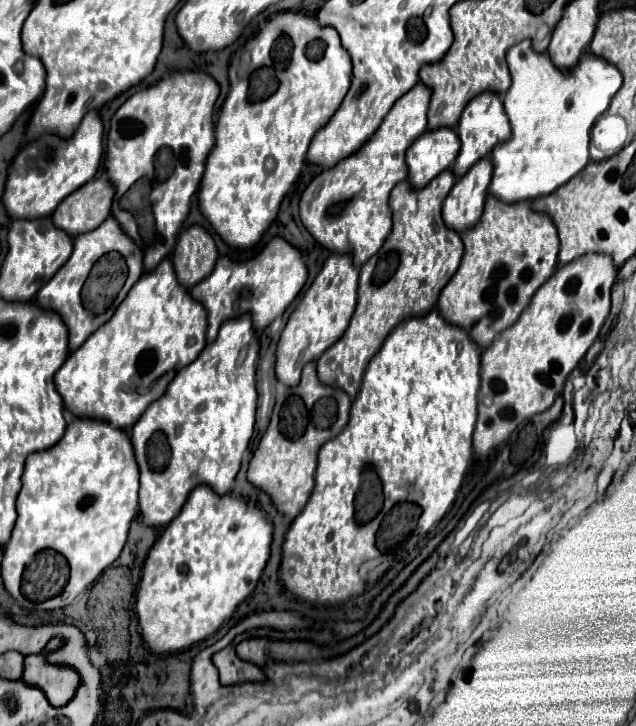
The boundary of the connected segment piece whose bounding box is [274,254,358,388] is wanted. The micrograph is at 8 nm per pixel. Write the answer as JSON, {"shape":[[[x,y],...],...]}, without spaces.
{"shape":[[[332,254],[324,262],[320,274],[314,278],[312,286],[300,298],[300,304],[296,306],[294,314],[290,314],[288,324],[280,336],[280,342],[276,346],[276,366],[274,366],[278,382],[292,388],[294,384],[298,384],[302,368],[308,362],[316,362],[326,348],[338,342],[338,336],[346,332],[346,324],[354,314],[356,290],[358,290],[358,268],[352,264],[352,256]]]}

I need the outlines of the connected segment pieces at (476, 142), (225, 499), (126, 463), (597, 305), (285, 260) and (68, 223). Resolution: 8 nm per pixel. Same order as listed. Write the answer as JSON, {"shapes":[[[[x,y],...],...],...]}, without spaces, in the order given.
{"shapes":[[[[484,92],[480,96],[476,96],[462,112],[460,116],[460,122],[456,126],[456,134],[460,138],[460,152],[458,152],[458,160],[454,162],[452,170],[454,170],[454,176],[464,176],[464,172],[468,172],[474,162],[486,158],[486,154],[492,152],[492,148],[500,142],[506,142],[510,138],[510,122],[508,122],[508,116],[504,112],[504,106],[502,106],[502,98],[494,92]]],[[[198,486],[190,492],[180,514],[160,532],[156,544],[144,560],[142,578],[136,592],[138,632],[152,654],[168,656],[190,648],[212,636],[238,608],[238,604],[252,594],[260,574],[270,556],[272,524],[264,512],[234,494],[218,496],[212,488]]],[[[74,418],[58,444],[54,444],[50,450],[34,452],[26,458],[16,512],[18,518],[12,530],[12,538],[4,546],[4,588],[16,602],[16,596],[20,596],[20,578],[24,568],[38,552],[42,552],[42,548],[54,548],[54,552],[62,552],[70,564],[70,582],[62,594],[66,604],[70,604],[120,556],[126,544],[130,522],[138,514],[138,464],[134,460],[134,448],[130,444],[128,432],[120,432],[102,420]]],[[[586,254],[562,268],[558,268],[552,278],[538,288],[530,306],[522,312],[518,322],[498,336],[490,348],[482,352],[480,368],[480,392],[478,392],[478,422],[474,430],[474,456],[486,458],[500,444],[510,440],[512,432],[522,424],[528,424],[532,416],[546,412],[554,404],[556,396],[562,392],[568,374],[578,366],[586,350],[596,340],[608,312],[610,312],[610,288],[616,280],[618,268],[612,264],[610,256]]],[[[280,236],[272,238],[270,244],[266,244],[266,248],[252,260],[234,262],[228,256],[220,258],[214,272],[190,290],[190,296],[200,302],[208,314],[206,342],[212,344],[216,340],[222,322],[238,318],[242,314],[250,314],[254,330],[262,332],[292,304],[292,300],[302,290],[306,278],[308,272],[300,252]]],[[[94,178],[78,192],[72,192],[50,216],[54,226],[72,238],[98,228],[108,216],[114,198],[114,186],[104,178]]]]}

